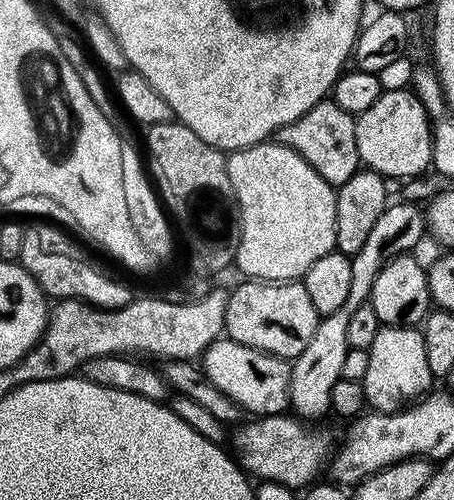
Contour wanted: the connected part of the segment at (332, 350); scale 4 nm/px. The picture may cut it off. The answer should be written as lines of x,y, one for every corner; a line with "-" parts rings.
394,201
390,202
388,206
386,206
385,211
376,221
375,225
372,226
371,233
368,234
367,241
364,242
363,247
359,249
358,252
355,252
354,255
351,257
353,260
353,264
351,265
351,290
347,293
347,301
343,301
343,309
339,309
335,313
324,316
324,318
322,318
320,322
318,322
317,328
315,329
315,337
311,337
311,341
307,345
307,349
303,349
303,353
299,353
296,359
292,360
291,370
289,372
289,401
291,404
291,411
294,416
300,417
302,420
305,421
313,421
309,419
321,419
324,417
325,414
327,416
330,414
332,408
332,393
335,389
335,385
342,378
341,374
343,373
343,360
345,360
345,358
347,357
347,353
350,349
349,342
347,341
347,327
351,322
351,313
355,313
355,309
359,309
362,305
369,301
369,294
371,293
371,289
375,285
375,277
379,277
379,273
381,272
381,270
384,269
385,266
387,266
387,264
392,261
392,259
396,259
398,255
410,254
410,252
414,250
412,247
415,246
421,238
426,238
426,235
427,228
425,226
425,212
420,206
417,208
416,205
413,203
394,203

